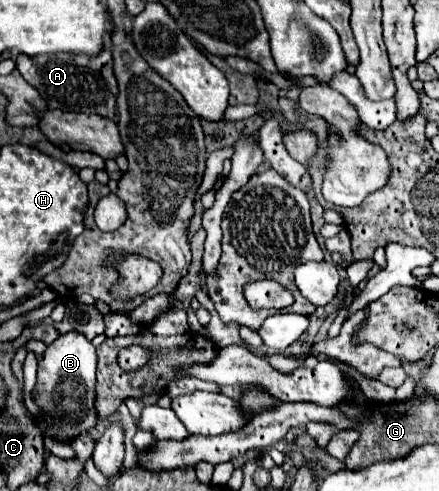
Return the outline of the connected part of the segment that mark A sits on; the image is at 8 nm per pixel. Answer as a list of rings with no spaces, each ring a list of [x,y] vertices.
[[[106,42],[102,50],[94,56],[78,56],[74,52],[60,52],[58,56],[22,56],[16,58],[18,72],[30,82],[42,98],[46,100],[48,108],[60,108],[66,112],[84,112],[84,114],[98,114],[106,118],[114,118],[116,114],[116,78],[112,70],[112,52],[110,44]]]

